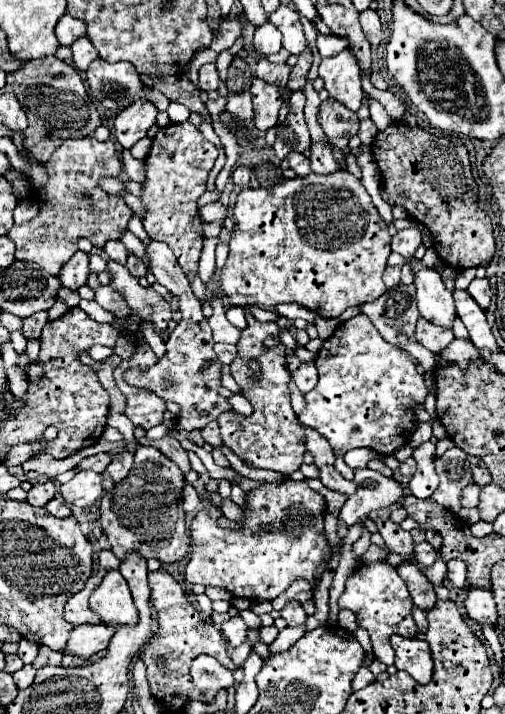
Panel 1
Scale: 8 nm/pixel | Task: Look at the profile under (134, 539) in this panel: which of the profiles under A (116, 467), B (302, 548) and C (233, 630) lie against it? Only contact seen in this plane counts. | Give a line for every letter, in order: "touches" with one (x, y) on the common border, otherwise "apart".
A: touches (129, 470)
B: touches (190, 543)
C: apart

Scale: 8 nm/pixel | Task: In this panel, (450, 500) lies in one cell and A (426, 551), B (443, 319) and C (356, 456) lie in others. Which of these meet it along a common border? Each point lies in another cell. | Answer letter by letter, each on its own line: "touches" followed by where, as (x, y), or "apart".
A: apart
B: apart
C: apart

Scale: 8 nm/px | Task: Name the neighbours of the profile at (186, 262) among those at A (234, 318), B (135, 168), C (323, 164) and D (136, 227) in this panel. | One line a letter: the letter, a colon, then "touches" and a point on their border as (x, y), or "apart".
A: apart
B: touches (144, 173)
C: apart
D: touches (146, 231)

